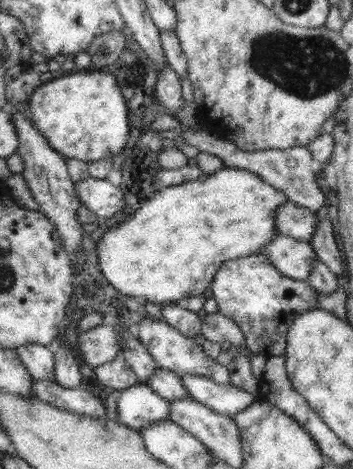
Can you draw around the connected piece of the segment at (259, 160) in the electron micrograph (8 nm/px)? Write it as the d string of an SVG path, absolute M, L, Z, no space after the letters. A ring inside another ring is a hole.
M192 129L180 135L186 140L188 145L195 146L200 152L209 152L218 156L223 162L222 169L226 169L226 167L246 169L258 175L258 177L262 177L272 187L280 189L280 191L286 194L288 200L304 208L308 207L311 211L317 213L324 211L326 194L324 194L318 183L316 183L314 177L316 165L307 146L294 146L284 150L245 151L238 148L231 140L227 140L223 136L218 136L212 131Z

